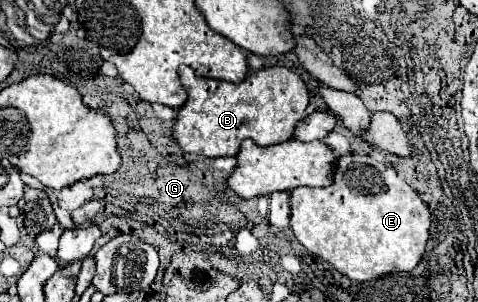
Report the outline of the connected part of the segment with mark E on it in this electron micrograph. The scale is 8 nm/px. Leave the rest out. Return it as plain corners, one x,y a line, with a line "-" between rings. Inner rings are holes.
370,155
340,157
336,161
336,175
330,187
298,187
290,193
290,197
290,227
296,239
308,251
320,255
352,281
362,283
378,279
386,273
412,271
424,255
432,223
428,207
418,197
418,193
396,173
396,169
380,163
-
358,197
372,197
372,203
360,203
-
350,199
358,199
358,203
352,203

